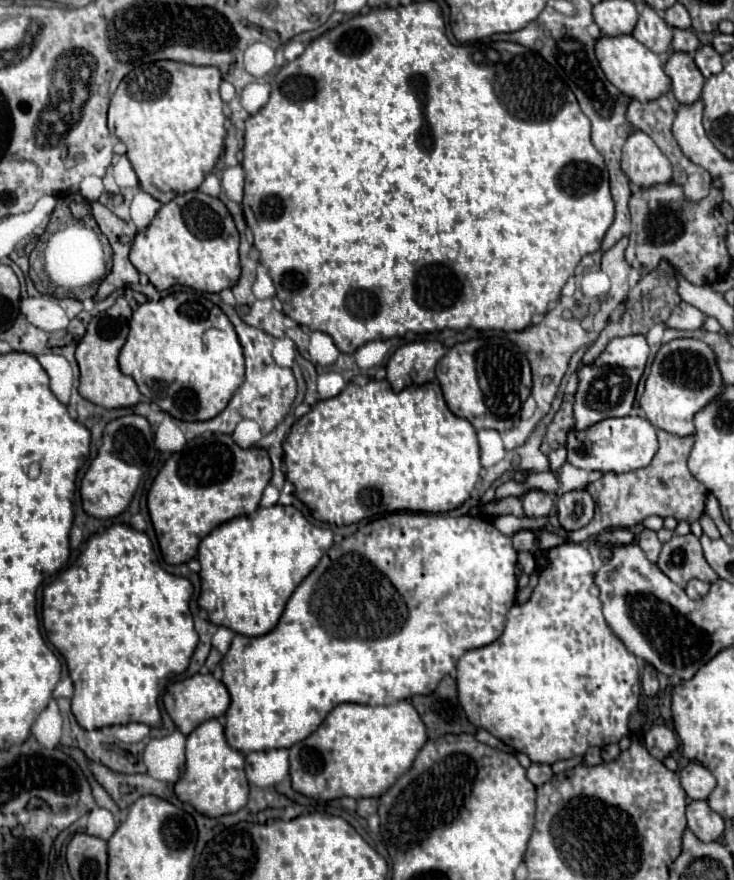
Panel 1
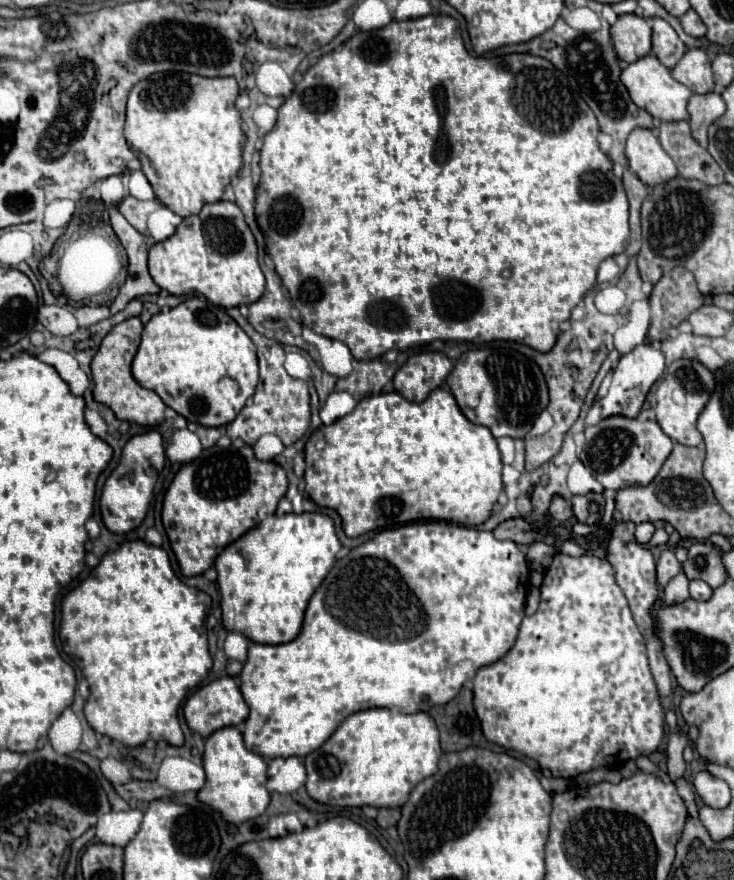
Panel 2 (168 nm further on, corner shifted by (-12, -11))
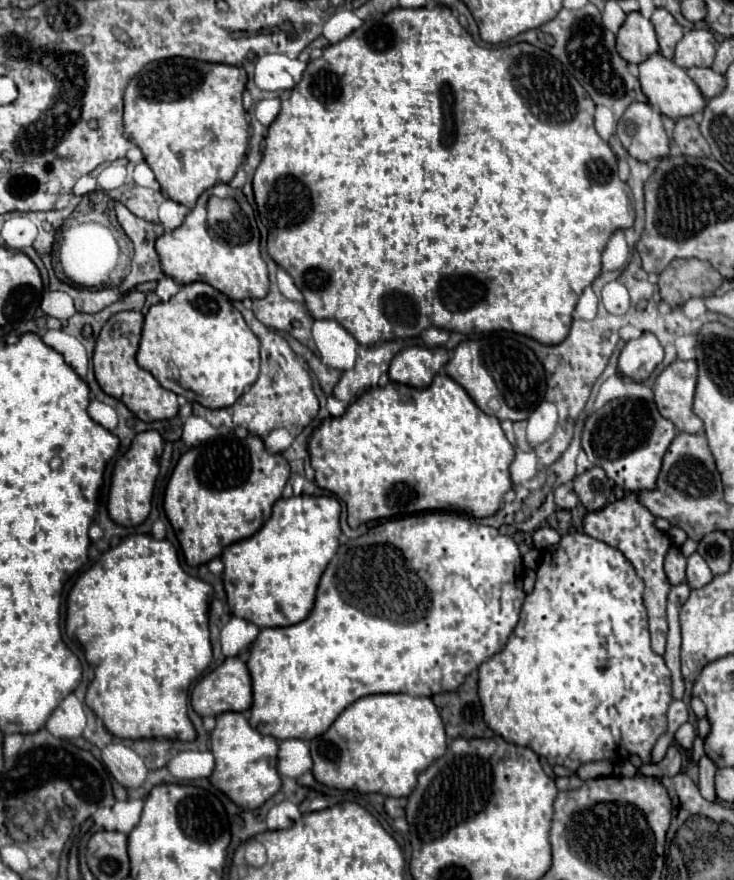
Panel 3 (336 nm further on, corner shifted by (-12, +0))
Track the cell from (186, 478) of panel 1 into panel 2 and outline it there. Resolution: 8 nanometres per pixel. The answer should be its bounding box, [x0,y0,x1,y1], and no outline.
[162,446,288,574]

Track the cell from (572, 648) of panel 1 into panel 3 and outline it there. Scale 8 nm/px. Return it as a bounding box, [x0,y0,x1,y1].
[478,533,672,771]

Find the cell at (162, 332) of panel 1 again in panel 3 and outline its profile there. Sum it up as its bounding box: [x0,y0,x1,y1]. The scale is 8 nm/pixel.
[136,281,260,409]

